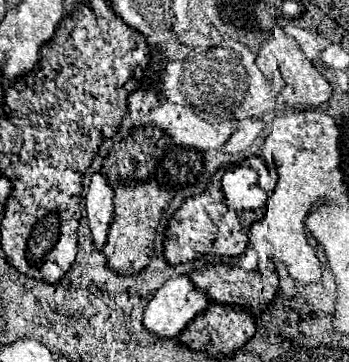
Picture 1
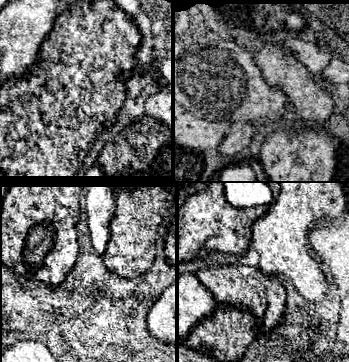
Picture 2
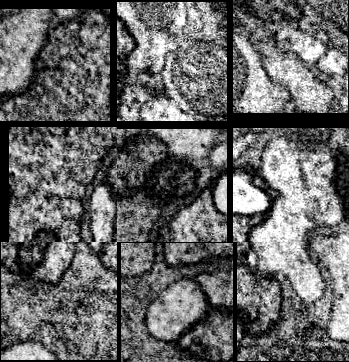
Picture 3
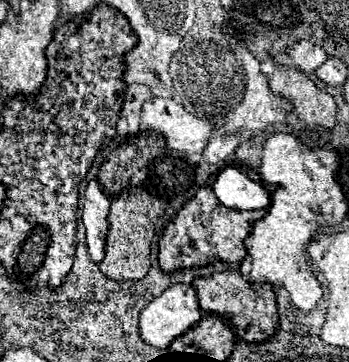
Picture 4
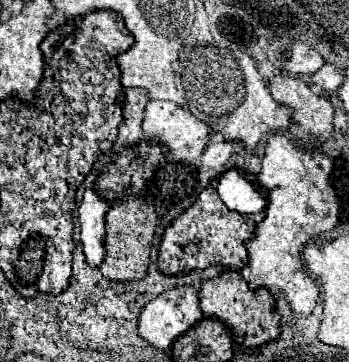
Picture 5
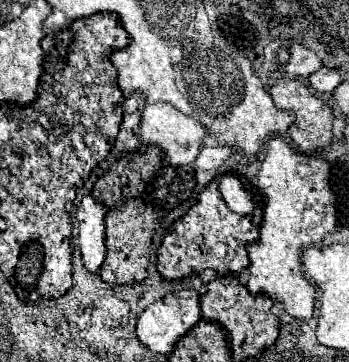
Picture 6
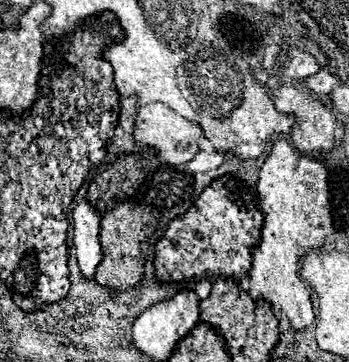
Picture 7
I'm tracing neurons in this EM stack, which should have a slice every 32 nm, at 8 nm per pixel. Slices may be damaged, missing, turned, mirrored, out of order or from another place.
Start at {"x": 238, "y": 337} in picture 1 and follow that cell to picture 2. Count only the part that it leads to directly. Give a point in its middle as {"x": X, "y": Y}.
{"x": 225, "y": 336}

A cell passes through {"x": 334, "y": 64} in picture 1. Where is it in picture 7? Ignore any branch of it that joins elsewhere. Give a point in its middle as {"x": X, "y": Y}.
{"x": 321, "y": 84}

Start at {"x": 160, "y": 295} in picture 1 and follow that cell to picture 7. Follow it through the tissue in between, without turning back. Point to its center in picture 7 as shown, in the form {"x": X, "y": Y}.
{"x": 155, "y": 335}

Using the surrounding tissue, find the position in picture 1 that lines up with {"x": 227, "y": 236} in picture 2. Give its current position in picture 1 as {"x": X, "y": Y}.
{"x": 225, "y": 242}

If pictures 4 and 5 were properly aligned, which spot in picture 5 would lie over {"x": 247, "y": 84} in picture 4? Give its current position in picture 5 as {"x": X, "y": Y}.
{"x": 248, "y": 85}

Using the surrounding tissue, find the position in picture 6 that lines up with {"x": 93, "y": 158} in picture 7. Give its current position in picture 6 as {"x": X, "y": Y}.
{"x": 96, "y": 159}

